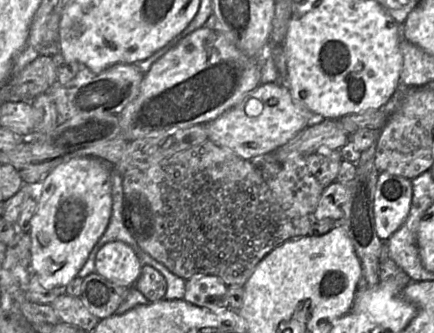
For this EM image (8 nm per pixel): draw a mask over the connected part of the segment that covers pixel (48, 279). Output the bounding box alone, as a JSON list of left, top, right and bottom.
[31,158,112,289]

